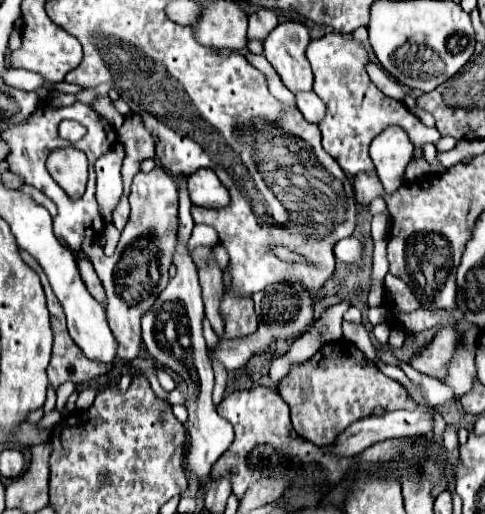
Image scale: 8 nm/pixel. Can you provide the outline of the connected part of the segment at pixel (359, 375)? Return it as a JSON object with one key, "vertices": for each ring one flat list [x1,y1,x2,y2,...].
{"vertices":[[346,340,324,344,308,362,290,368,288,376,280,380,278,394,290,406,294,430,316,446,328,446,352,422,368,416,374,408,394,410,412,408,414,402,406,398,406,390,396,380,384,376,364,354]]}

